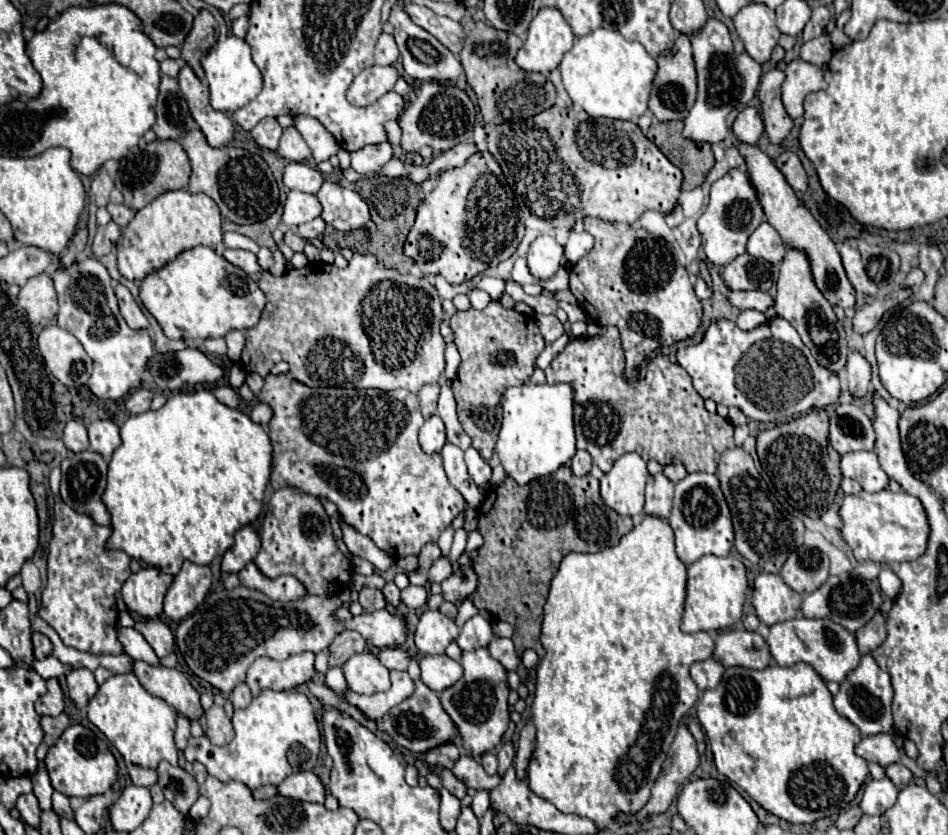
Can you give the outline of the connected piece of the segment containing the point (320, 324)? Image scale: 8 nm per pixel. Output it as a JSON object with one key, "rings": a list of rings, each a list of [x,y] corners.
{"rings":[[[353,255],[349,261],[347,269],[339,269],[335,265],[327,263],[311,263],[301,269],[289,269],[281,277],[273,277],[271,273],[263,273],[259,279],[259,289],[265,293],[269,299],[265,305],[265,311],[255,327],[251,327],[245,337],[247,345],[241,355],[241,365],[245,365],[245,371],[255,371],[261,377],[265,377],[271,367],[279,361],[287,361],[291,367],[291,377],[309,385],[309,387],[347,387],[347,389],[381,389],[381,391],[393,391],[393,389],[407,389],[411,393],[419,393],[423,385],[437,383],[441,373],[445,371],[445,341],[439,333],[439,323],[443,319],[443,309],[441,309],[441,297],[437,295],[437,289],[419,277],[413,275],[401,275],[397,269],[387,269],[381,263],[377,263],[375,255]]]}

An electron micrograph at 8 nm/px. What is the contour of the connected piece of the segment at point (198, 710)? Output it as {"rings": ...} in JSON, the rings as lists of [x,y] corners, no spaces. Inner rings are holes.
{"rings":[[[135,661],[133,673],[139,677],[141,685],[153,697],[163,699],[185,719],[193,721],[205,715],[197,689],[189,683],[189,679],[181,671],[167,669],[163,665],[151,665],[147,661]]]}

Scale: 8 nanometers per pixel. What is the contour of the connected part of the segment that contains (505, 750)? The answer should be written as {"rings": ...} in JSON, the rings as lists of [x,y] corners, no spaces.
{"rings":[[[511,741],[503,743],[503,747],[499,749],[497,757],[499,757],[499,769],[497,769],[497,773],[499,773],[499,775],[503,775],[503,773],[505,773],[505,771],[513,765],[513,759],[515,759],[515,749],[513,749],[513,743],[511,743]]]}

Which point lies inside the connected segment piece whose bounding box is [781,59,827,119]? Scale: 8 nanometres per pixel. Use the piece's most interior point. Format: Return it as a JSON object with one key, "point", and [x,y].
{"point":[801,78]}

